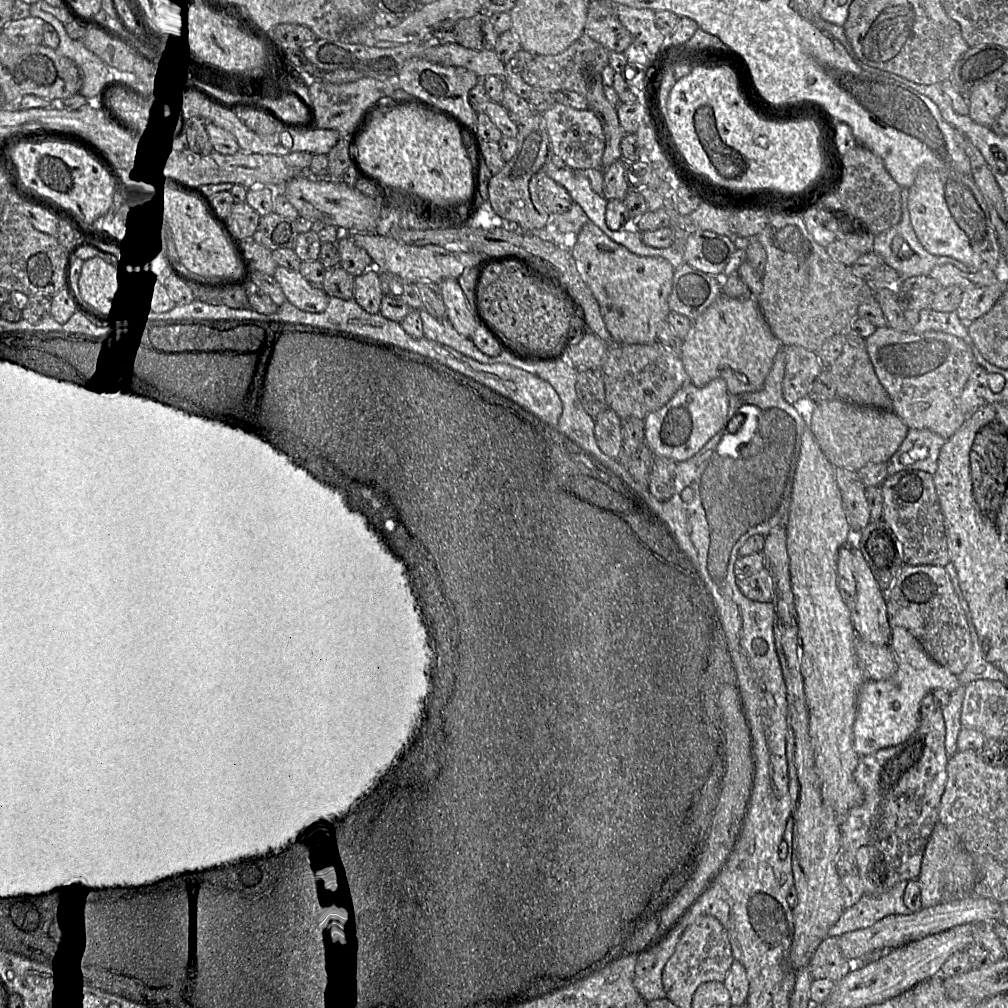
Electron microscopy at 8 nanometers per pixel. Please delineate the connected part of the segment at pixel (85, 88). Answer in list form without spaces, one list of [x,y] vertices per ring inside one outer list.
[[[36,3],[31,5],[30,16],[38,17],[53,26],[59,36],[59,45],[55,51],[71,59],[82,71],[82,87],[79,93],[88,100],[94,101],[106,80],[113,76],[108,65],[88,50],[82,39],[70,38],[65,30],[65,24],[36,7]]]

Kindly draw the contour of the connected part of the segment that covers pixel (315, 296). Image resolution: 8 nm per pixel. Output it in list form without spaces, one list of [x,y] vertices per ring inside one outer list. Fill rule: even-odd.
[[[277,266],[273,277],[280,284],[286,298],[297,308],[311,313],[326,309],[330,296],[322,287],[311,284],[299,272]]]

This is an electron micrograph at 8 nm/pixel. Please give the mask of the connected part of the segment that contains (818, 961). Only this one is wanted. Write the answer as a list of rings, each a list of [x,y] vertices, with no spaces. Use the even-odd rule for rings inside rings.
[[[827,936],[819,944],[808,967],[812,978],[827,978],[836,982],[849,973],[853,962],[842,954],[838,937]]]

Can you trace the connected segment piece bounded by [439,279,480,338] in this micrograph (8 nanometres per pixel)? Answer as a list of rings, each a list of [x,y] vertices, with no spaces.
[[[445,279],[439,283],[439,288],[447,310],[446,318],[459,334],[470,338],[480,320],[469,308],[458,281]]]

